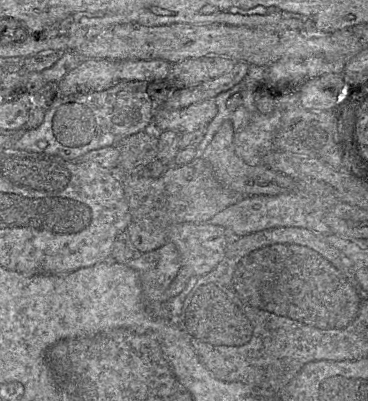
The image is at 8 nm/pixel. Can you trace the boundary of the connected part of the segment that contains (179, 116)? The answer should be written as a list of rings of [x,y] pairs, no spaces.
[[[208,99],[179,110],[168,110],[156,106],[151,130],[154,132],[174,131],[179,135],[206,129],[217,114],[217,106],[213,99]]]

